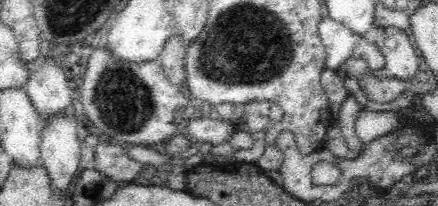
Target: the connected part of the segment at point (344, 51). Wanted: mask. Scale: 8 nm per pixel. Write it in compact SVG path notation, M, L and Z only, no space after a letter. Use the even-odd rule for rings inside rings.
M322 18L318 24L318 35L326 48L325 69L337 70L351 57L358 36L332 18Z

